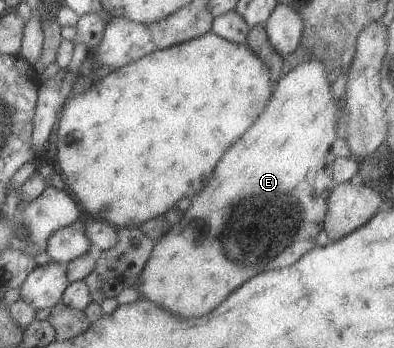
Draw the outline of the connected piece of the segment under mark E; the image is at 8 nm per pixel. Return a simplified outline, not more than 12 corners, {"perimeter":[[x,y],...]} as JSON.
{"perimeter":[[276,82],[137,285],[182,317],[316,245],[343,115]]}

